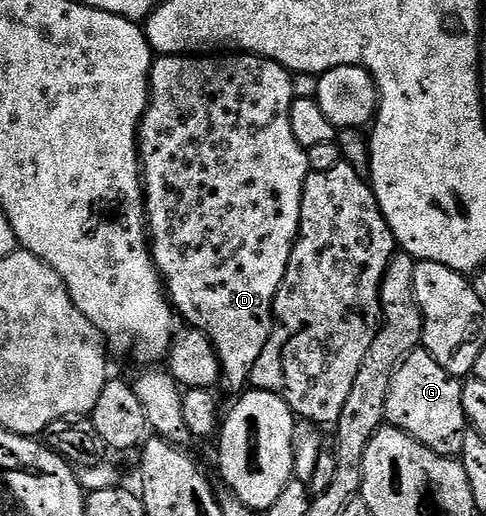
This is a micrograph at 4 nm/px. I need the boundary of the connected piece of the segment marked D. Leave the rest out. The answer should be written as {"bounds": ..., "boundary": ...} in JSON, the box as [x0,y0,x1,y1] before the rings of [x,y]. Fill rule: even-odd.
{"bounds":[140,53,310,393],"boundary":[[[216,53],[211,57],[204,55],[161,55],[155,60],[152,66],[152,90],[148,100],[148,111],[144,114],[144,121],[140,124],[140,157],[142,160],[142,174],[144,177],[144,206],[148,209],[148,233],[150,236],[150,246],[152,248],[152,259],[156,263],[156,268],[160,271],[160,277],[164,281],[165,288],[168,292],[169,300],[179,318],[184,319],[189,328],[197,331],[203,331],[209,339],[212,340],[214,349],[220,358],[222,368],[222,387],[228,391],[240,393],[249,386],[252,378],[252,367],[262,357],[262,349],[266,349],[266,341],[272,335],[274,326],[274,316],[272,313],[272,303],[276,299],[278,289],[282,285],[282,277],[286,277],[286,269],[290,261],[290,253],[296,244],[296,238],[300,236],[300,214],[302,213],[302,193],[304,192],[304,183],[308,180],[310,168],[308,166],[308,152],[306,148],[298,141],[298,137],[292,128],[292,118],[290,109],[292,108],[293,99],[297,98],[295,85],[293,83],[293,72],[287,71],[281,63],[270,61],[261,55],[245,55],[243,53]]]}

